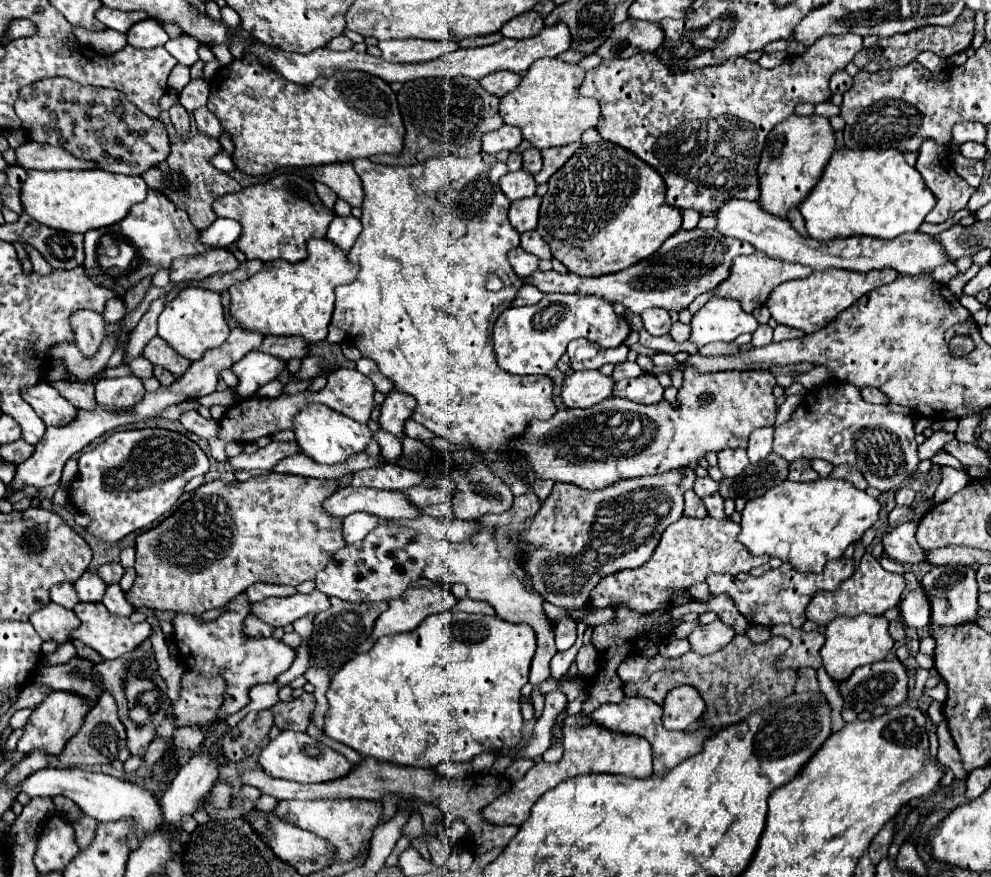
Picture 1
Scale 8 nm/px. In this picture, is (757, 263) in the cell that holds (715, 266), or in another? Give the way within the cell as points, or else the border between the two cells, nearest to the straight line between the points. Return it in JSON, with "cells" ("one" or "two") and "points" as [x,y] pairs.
{"cells":"two","points":[[688,309],[688,306],[700,294],[712,291],[729,276],[729,271],[735,257],[750,255],[755,251]]}

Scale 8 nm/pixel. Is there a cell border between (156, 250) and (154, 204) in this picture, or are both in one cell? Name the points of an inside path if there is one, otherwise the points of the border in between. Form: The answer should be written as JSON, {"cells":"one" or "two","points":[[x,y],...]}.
{"cells":"one","points":[[159,227],[156,214]]}

